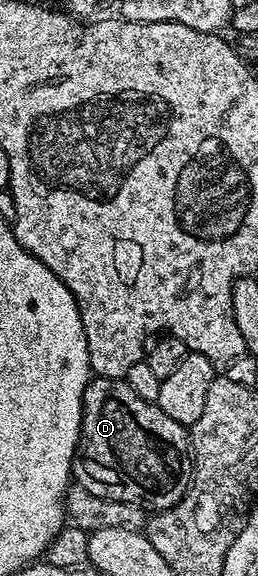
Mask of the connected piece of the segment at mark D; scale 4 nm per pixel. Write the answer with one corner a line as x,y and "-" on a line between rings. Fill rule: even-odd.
89,378
84,390
80,442
72,460
72,474
79,486
94,493
94,497
139,503
145,509
167,509
183,501
192,483
192,464
189,428
174,421
174,417
166,417
155,402
138,397
125,380

